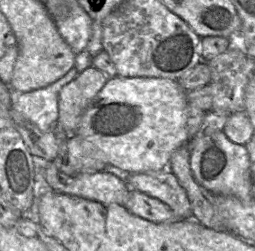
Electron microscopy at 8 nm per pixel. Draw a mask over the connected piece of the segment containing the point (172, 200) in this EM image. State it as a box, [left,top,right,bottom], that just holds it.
[128,170,192,220]

